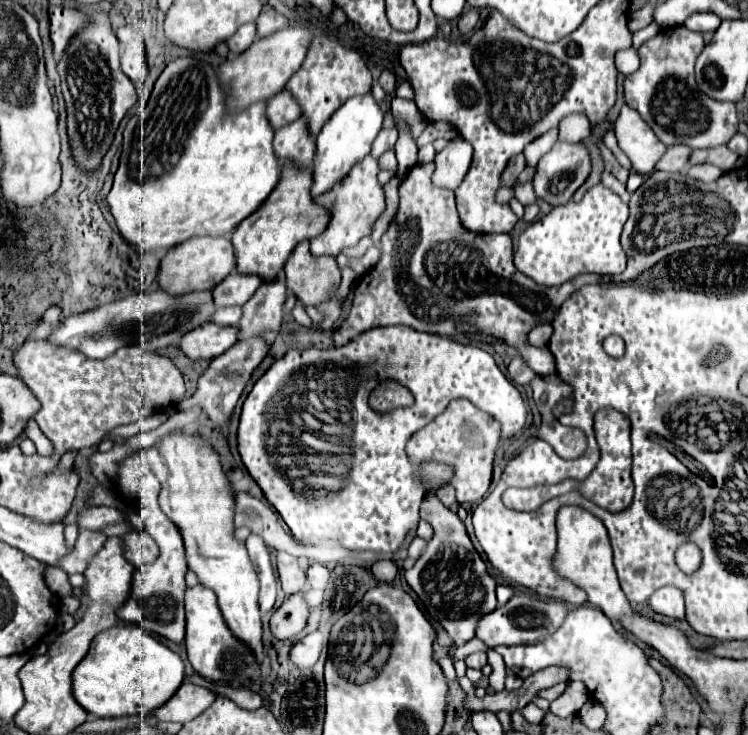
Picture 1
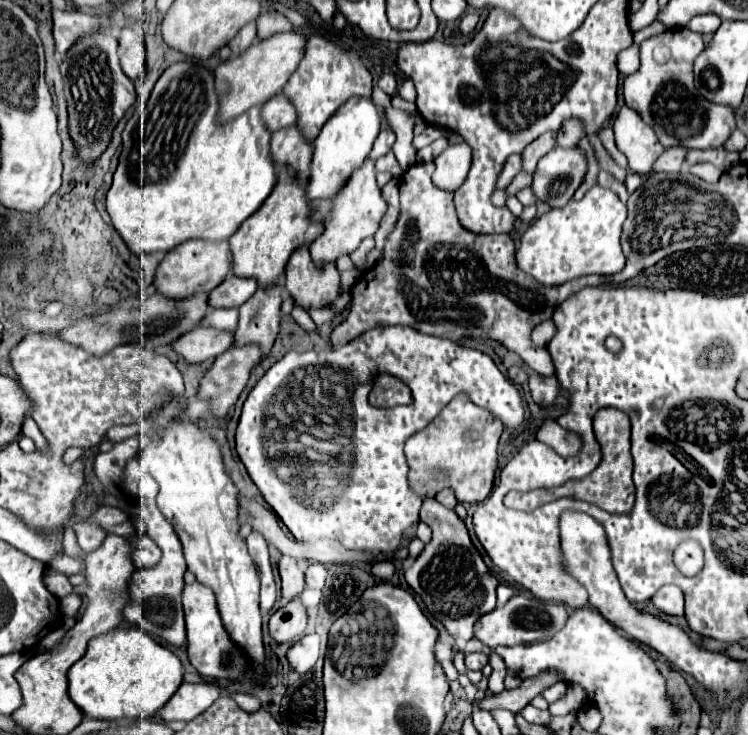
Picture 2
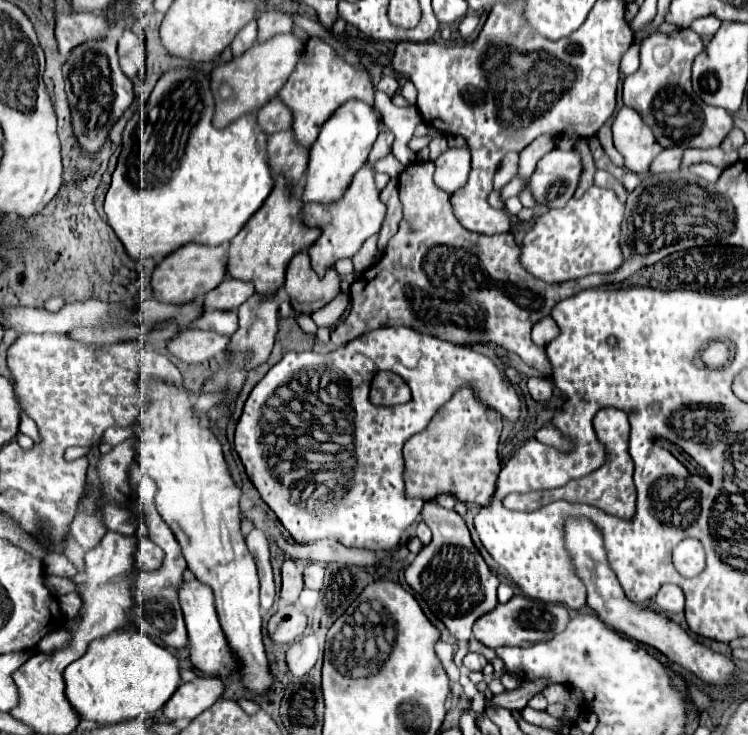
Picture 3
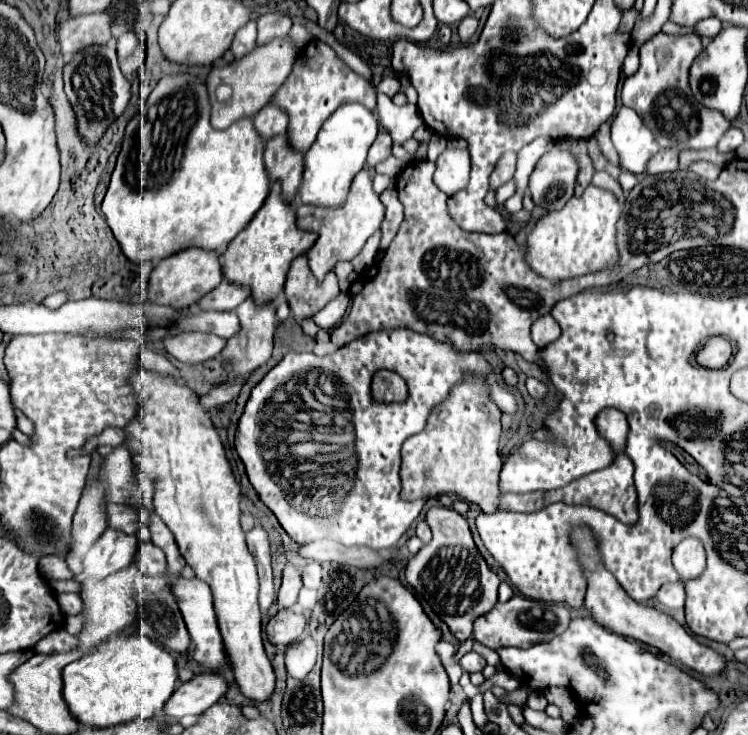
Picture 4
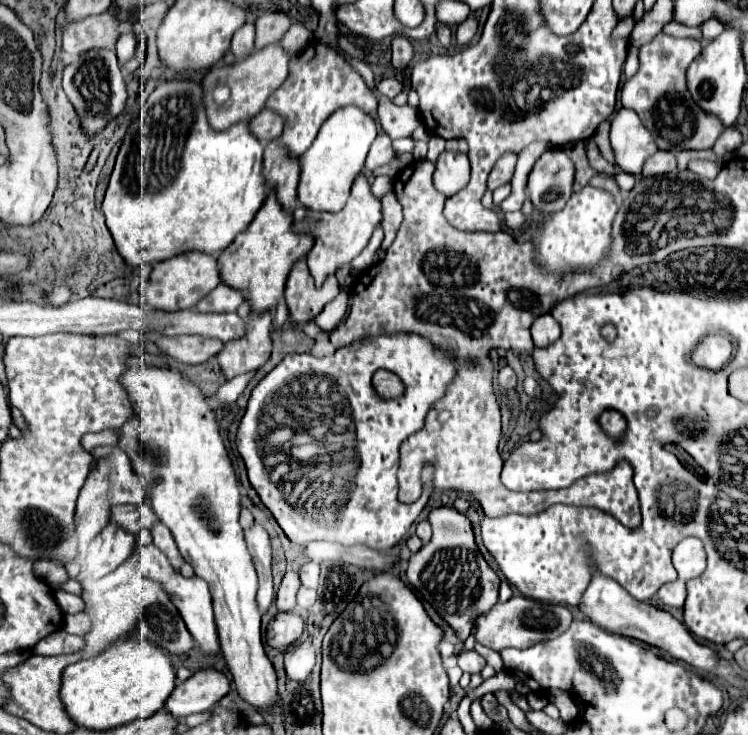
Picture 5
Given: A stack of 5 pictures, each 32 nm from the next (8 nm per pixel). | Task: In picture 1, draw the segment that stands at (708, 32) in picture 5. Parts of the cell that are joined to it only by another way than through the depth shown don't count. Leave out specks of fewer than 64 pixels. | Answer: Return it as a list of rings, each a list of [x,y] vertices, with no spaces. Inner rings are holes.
[[[702,12],[702,14],[692,14],[684,26],[688,26],[694,32],[714,32],[720,26],[720,18],[712,12]]]

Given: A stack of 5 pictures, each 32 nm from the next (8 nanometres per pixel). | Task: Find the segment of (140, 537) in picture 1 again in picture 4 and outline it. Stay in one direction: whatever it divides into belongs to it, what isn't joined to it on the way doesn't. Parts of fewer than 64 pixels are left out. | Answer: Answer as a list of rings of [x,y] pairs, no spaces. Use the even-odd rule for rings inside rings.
[[[152,542],[140,544],[136,560],[138,560],[138,566],[142,568],[142,574],[146,574],[146,576],[166,576],[166,556]]]

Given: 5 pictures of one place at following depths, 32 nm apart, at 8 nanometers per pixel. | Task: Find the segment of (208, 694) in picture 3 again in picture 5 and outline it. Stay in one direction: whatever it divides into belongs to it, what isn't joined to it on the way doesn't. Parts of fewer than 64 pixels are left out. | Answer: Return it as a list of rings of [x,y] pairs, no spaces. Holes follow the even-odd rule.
[[[200,668],[186,682],[180,682],[166,700],[166,710],[174,718],[190,716],[212,708],[230,690],[230,680],[216,668]]]

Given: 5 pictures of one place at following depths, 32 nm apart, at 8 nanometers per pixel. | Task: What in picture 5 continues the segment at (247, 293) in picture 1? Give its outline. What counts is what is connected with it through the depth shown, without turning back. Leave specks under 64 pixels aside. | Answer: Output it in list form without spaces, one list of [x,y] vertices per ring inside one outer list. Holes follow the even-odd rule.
[[[220,284],[204,300],[200,300],[196,304],[196,310],[198,312],[226,314],[226,312],[236,312],[242,302],[244,302],[244,296],[240,292],[236,292],[234,288],[228,288],[226,284]]]

